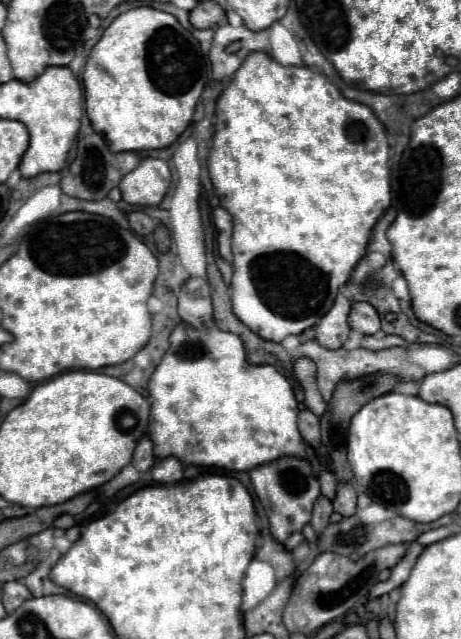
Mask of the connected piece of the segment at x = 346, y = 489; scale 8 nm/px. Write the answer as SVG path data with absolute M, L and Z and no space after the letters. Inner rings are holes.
M351 482L337 484L337 496L333 500L333 510L341 516L353 516L357 510L357 492Z

